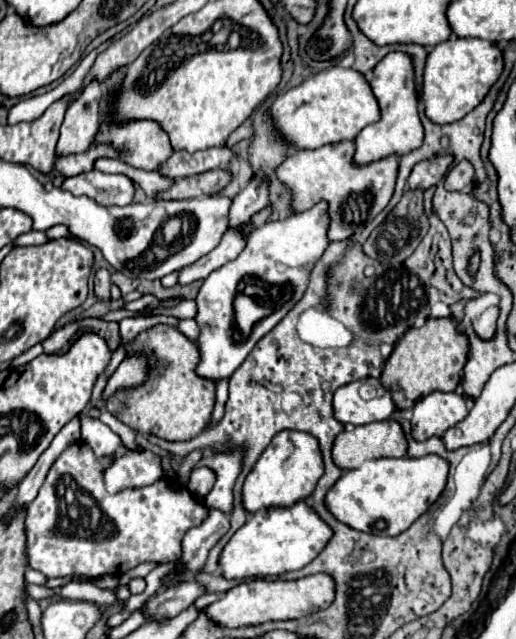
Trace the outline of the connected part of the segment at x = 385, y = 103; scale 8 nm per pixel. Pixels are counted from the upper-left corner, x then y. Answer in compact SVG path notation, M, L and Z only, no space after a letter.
M402 51L388 53L388 57L384 57L384 61L376 65L370 87L380 103L382 119L378 123L364 127L356 135L354 161L358 165L366 165L366 163L384 159L388 155L404 155L412 149L418 149L424 139L424 127L418 117L418 95L414 91L414 63L408 53L402 53Z

